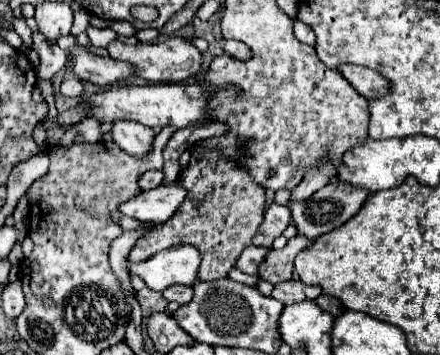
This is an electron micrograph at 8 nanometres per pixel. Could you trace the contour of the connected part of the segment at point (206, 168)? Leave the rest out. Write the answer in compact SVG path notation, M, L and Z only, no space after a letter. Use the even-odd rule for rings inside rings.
M206 151L192 157L188 167L182 169L180 185L186 189L186 197L178 211L166 223L156 225L148 235L140 237L128 259L144 261L166 247L188 243L194 245L202 257L196 281L224 279L234 267L234 261L248 245L252 245L252 237L258 233L266 205L264 189L252 179L246 167L226 159L220 151Z

